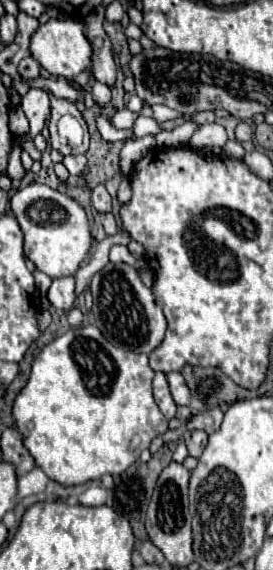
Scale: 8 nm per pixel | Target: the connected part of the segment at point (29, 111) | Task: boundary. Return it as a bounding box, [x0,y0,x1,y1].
[21,88,51,136]

